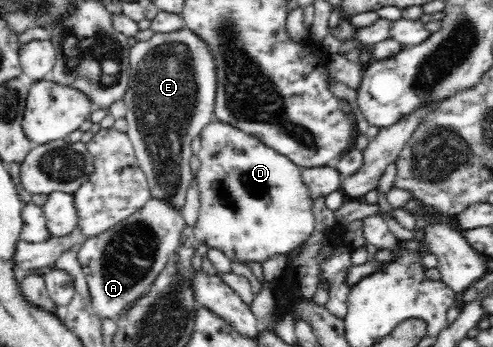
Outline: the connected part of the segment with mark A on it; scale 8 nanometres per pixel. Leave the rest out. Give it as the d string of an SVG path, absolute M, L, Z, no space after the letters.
M150 198L140 211L134 212L116 226L104 230L102 234L76 245L74 249L77 252L77 261L86 276L93 309L100 318L116 320L130 302L148 292L153 280L169 264L180 246L182 230L186 226L181 210L170 207L166 201Z

